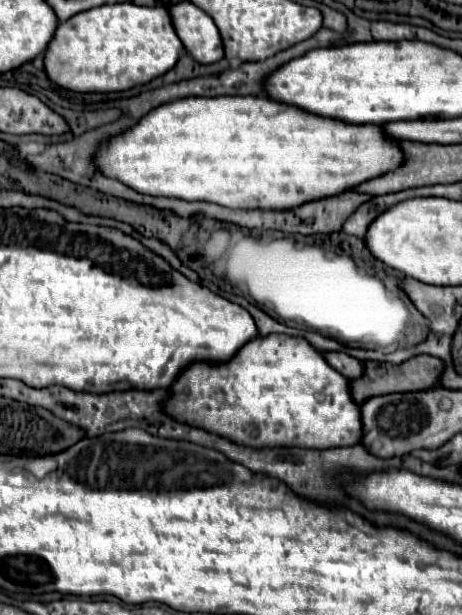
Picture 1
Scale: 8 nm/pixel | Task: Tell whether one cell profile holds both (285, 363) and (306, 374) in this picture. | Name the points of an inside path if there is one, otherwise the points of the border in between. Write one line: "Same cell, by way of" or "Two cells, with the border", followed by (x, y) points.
Same cell, by way of (305, 369)

